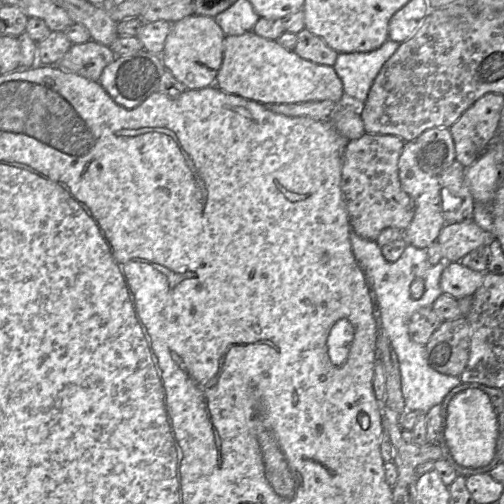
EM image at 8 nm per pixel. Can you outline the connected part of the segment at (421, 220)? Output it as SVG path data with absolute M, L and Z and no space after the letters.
M414 141L405 142L398 160L399 180L402 189L411 197L415 205L414 216L404 231L407 244L416 248L427 249L436 241L446 221L442 214L442 181L440 175L424 172L418 163Z

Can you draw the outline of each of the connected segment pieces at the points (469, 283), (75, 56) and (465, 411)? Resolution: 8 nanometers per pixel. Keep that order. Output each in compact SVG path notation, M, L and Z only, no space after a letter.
M450 262L443 270L440 278L442 293L455 299L472 296L481 286L484 273L471 270L460 262Z
M93 40L72 44L57 63L65 71L73 72L92 81L99 81L104 68L116 58L110 47Z
M466 389L451 399L444 422L444 438L459 465L467 468L487 466L494 458L497 437L497 415L485 392L479 389Z

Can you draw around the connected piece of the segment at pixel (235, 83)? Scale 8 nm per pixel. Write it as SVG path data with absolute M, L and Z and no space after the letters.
M252 31L239 36L225 37L223 61L215 85L228 94L265 106L324 100L347 102L342 81L333 66L305 60L293 50L282 47L277 40L265 39Z

